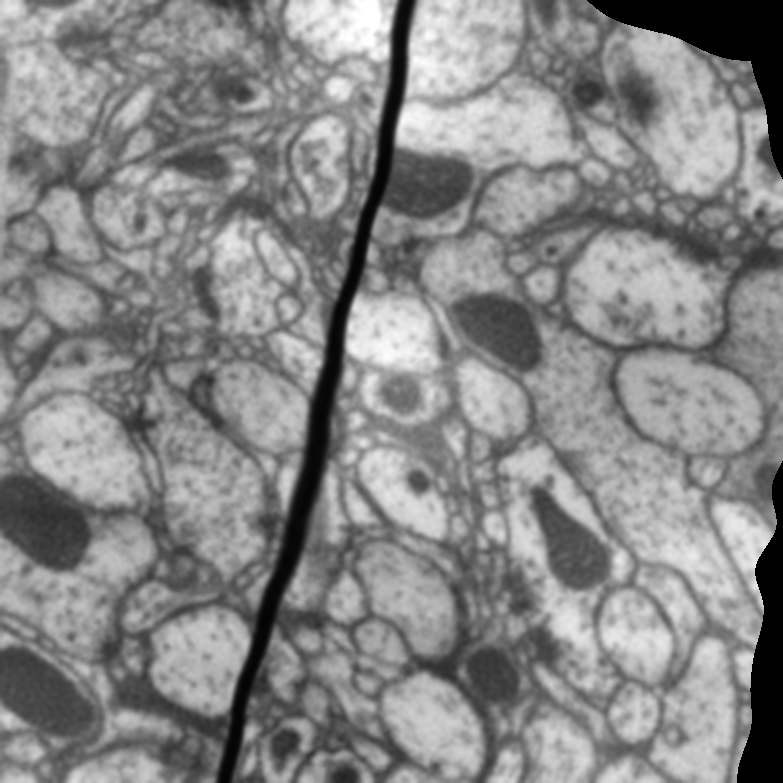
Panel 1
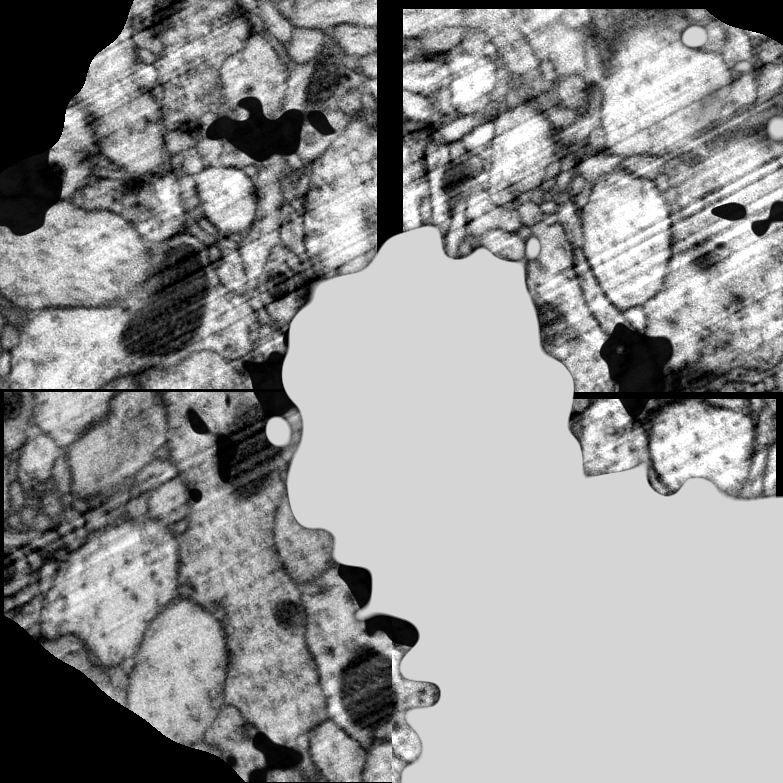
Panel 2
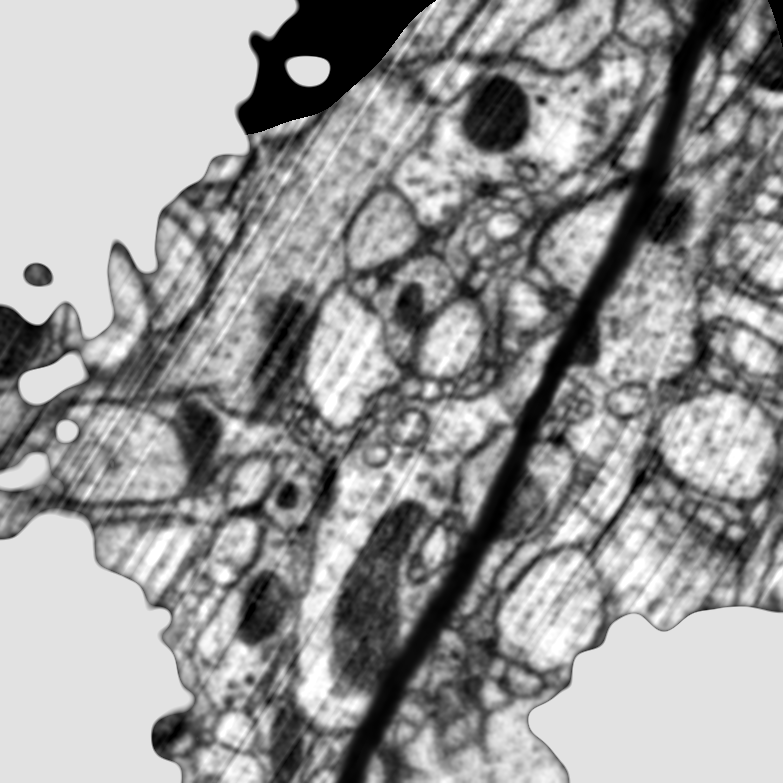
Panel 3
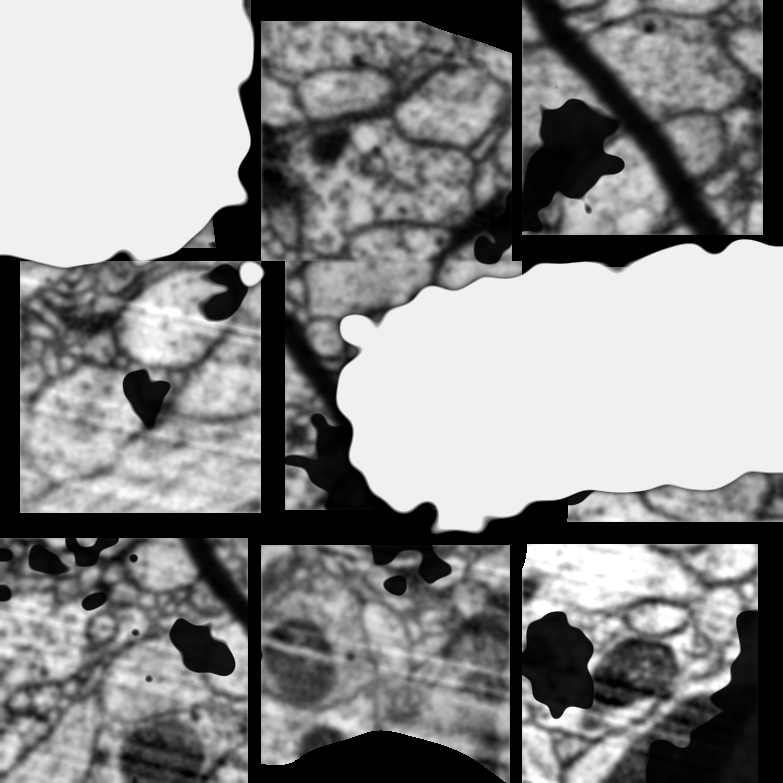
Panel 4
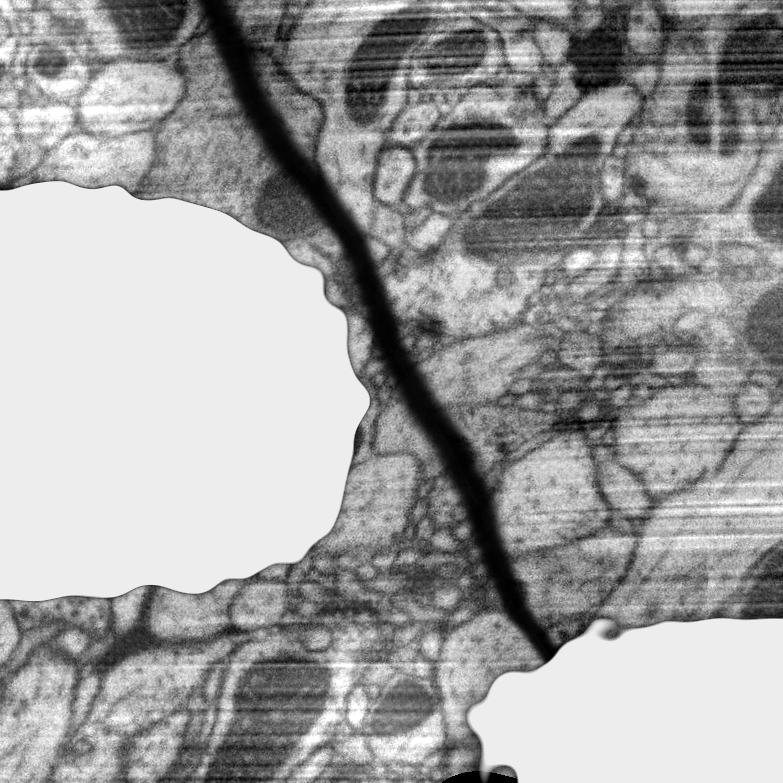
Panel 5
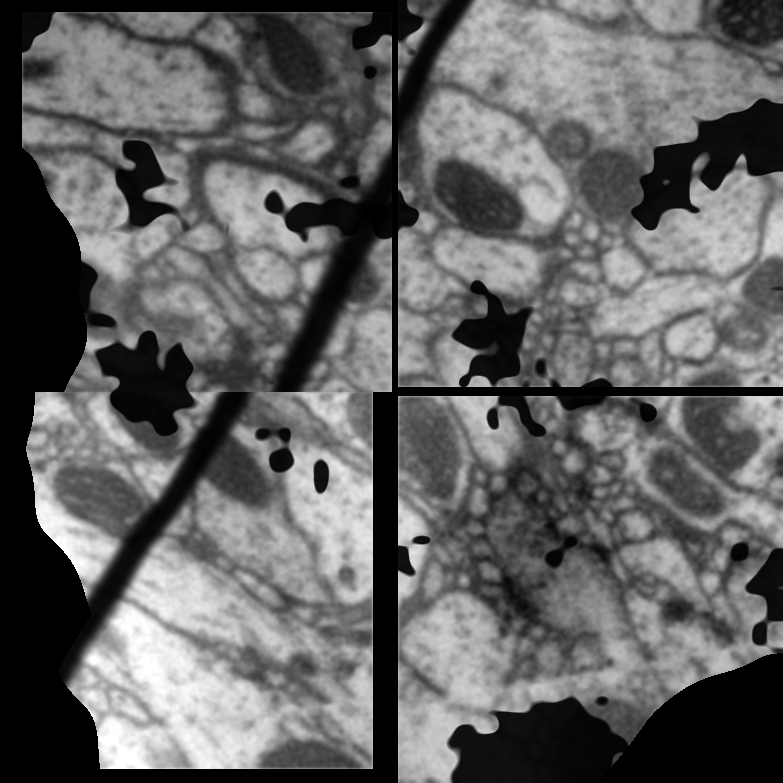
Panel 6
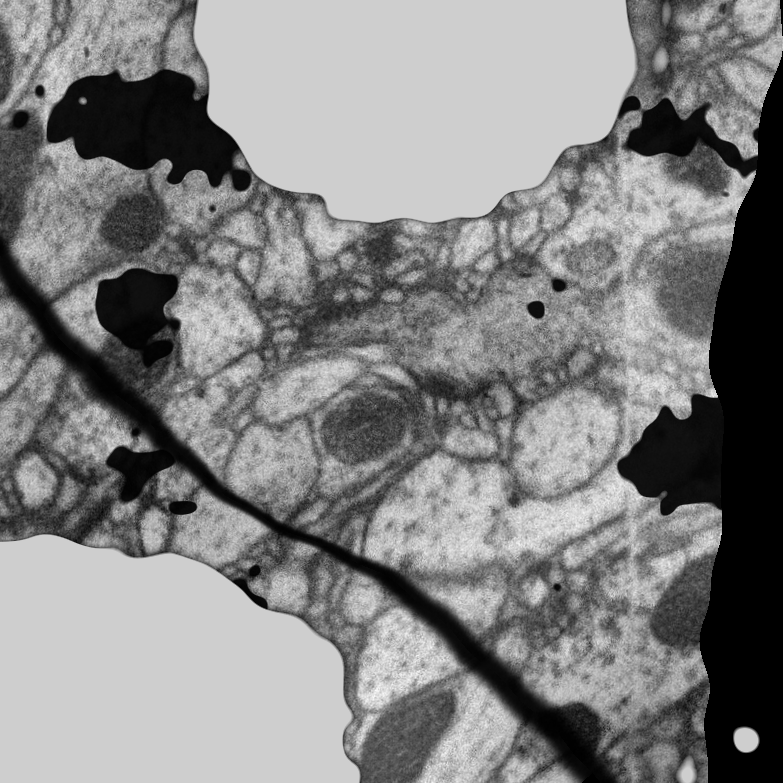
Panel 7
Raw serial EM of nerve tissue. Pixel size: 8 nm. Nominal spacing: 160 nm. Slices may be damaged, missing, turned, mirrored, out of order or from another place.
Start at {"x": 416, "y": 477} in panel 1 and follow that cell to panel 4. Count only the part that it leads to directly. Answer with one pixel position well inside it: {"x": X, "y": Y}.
{"x": 172, "y": 556}

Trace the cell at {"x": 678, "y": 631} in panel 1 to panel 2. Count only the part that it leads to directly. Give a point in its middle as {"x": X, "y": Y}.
{"x": 338, "y": 759}

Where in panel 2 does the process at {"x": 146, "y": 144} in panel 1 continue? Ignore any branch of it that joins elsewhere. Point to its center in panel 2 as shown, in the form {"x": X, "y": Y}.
{"x": 302, "y": 47}

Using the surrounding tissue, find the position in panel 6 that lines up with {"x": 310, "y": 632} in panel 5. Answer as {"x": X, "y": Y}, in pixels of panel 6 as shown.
{"x": 260, "y": 345}

